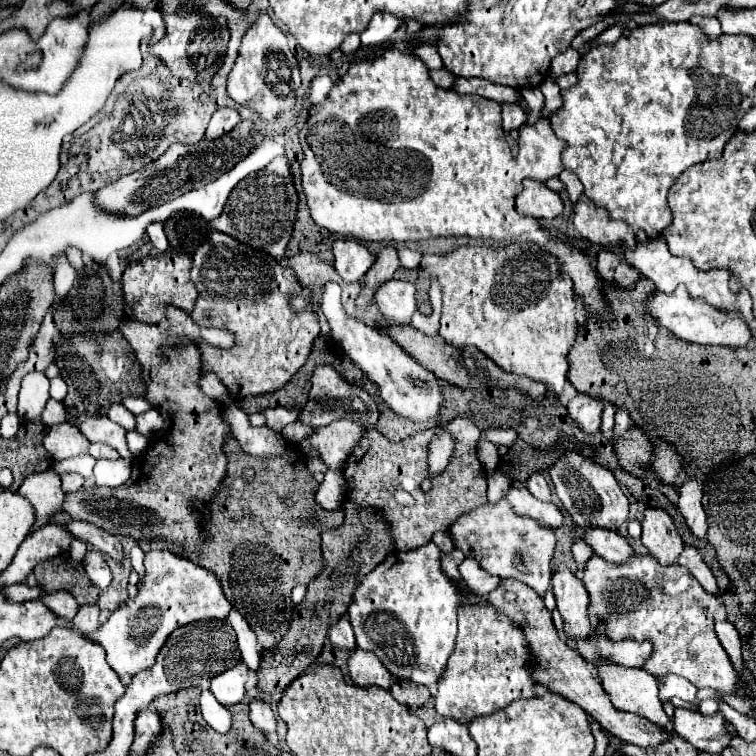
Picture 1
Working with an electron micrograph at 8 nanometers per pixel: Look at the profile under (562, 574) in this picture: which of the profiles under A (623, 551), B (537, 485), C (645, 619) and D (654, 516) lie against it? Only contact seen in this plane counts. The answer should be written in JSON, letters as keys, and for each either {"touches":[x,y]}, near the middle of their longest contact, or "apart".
{"A":"apart","B":"apart","C":{"touches":[588,600]},"D":"apart"}

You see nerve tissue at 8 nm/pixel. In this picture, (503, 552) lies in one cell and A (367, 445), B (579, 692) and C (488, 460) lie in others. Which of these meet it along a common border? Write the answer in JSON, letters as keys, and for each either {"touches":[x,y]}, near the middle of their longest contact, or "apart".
{"A":{"touches":[463,513]},"B":{"touches":[524,584]},"C":"apart"}

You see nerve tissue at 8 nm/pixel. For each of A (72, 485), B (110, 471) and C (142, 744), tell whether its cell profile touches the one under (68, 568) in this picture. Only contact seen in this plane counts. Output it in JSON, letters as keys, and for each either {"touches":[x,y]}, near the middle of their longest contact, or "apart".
{"A":"apart","B":"apart","C":"apart"}

